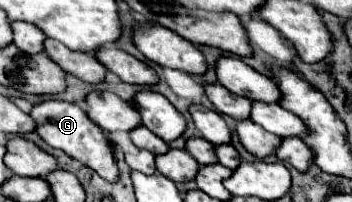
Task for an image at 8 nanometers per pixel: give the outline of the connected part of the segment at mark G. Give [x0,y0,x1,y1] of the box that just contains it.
[32,101,118,181]

